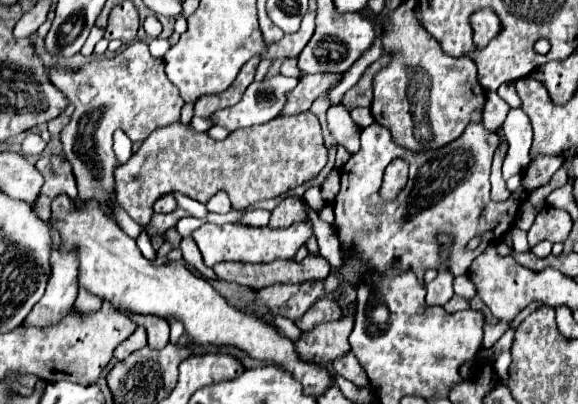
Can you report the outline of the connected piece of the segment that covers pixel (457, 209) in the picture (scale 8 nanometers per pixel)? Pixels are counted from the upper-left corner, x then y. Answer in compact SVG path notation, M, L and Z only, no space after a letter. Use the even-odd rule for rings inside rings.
M470 122L460 138L452 140L440 150L412 152L398 146L388 128L380 124L372 124L362 130L360 150L350 156L350 160L340 170L342 186L334 202L338 238L348 244L356 244L356 256L360 262L370 262L368 270L380 268L380 272L390 270L388 274L396 274L400 268L412 268L422 282L422 274L426 268L436 268L440 262L440 246L438 236L450 234L454 244L450 248L450 272L454 276L466 274L472 260L486 250L488 244L500 240L504 234L498 234L496 228L500 224L500 216L506 214L506 232L514 224L516 212L522 202L540 186L546 186L552 174L562 166L562 156L536 156L526 172L520 188L510 194L506 202L494 202L490 198L490 164L492 154L500 144L496 132L488 132L482 122ZM404 158L410 162L410 178L406 188L392 202L384 202L378 194L384 168L394 160ZM490 204L490 216L484 216L486 206ZM482 234L488 244L482 244L474 252L466 250L466 244Z

